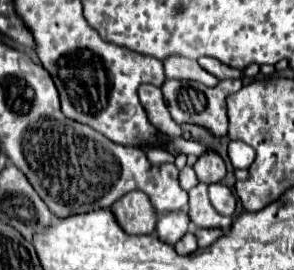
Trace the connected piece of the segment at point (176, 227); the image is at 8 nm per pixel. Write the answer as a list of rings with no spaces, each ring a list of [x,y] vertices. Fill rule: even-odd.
[[[174,211],[174,213],[166,213],[166,215],[160,215],[158,223],[156,223],[156,235],[174,245],[190,227],[190,217],[186,211]]]

